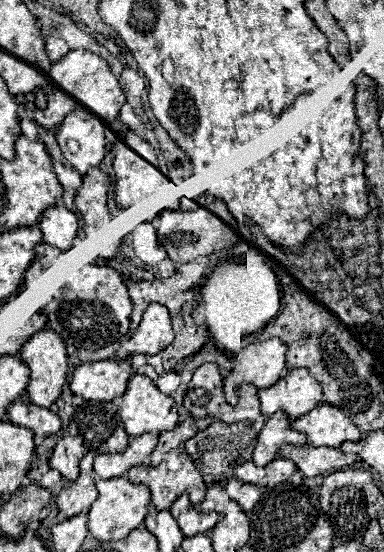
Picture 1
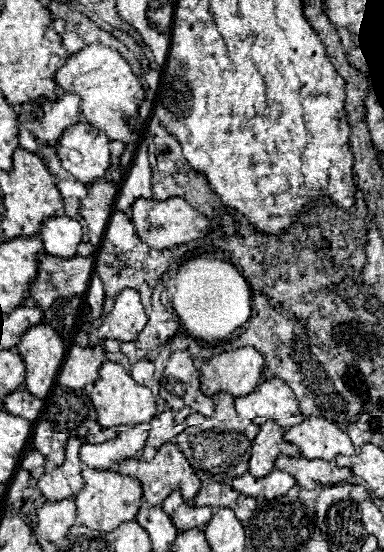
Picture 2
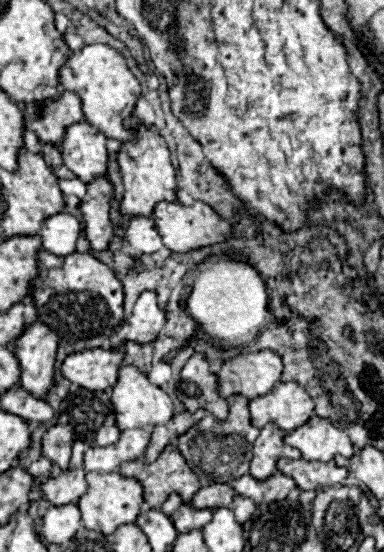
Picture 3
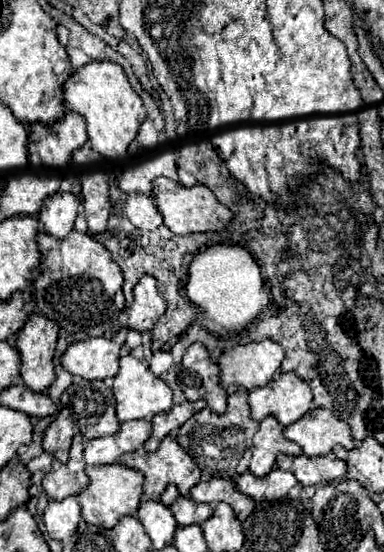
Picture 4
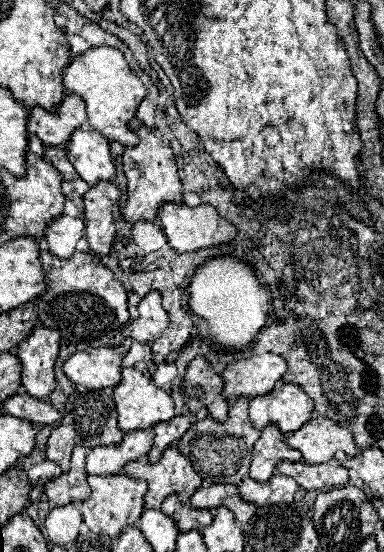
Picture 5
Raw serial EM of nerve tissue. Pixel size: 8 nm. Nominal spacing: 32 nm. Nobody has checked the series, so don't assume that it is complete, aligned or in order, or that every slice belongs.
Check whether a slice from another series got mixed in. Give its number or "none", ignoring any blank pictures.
none

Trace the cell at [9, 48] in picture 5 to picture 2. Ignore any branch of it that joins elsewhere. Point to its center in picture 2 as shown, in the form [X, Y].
[7, 36]

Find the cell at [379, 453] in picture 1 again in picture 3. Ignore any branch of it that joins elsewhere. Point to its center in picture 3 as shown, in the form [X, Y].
[370, 466]

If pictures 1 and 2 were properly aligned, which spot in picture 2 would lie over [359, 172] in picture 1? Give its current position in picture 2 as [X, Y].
[347, 167]

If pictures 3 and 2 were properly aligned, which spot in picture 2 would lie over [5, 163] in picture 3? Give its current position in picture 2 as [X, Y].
[3, 164]

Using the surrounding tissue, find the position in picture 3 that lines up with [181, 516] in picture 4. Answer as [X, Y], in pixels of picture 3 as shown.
[182, 523]

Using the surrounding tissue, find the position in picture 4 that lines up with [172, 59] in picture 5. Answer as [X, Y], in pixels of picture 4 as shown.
[174, 77]

